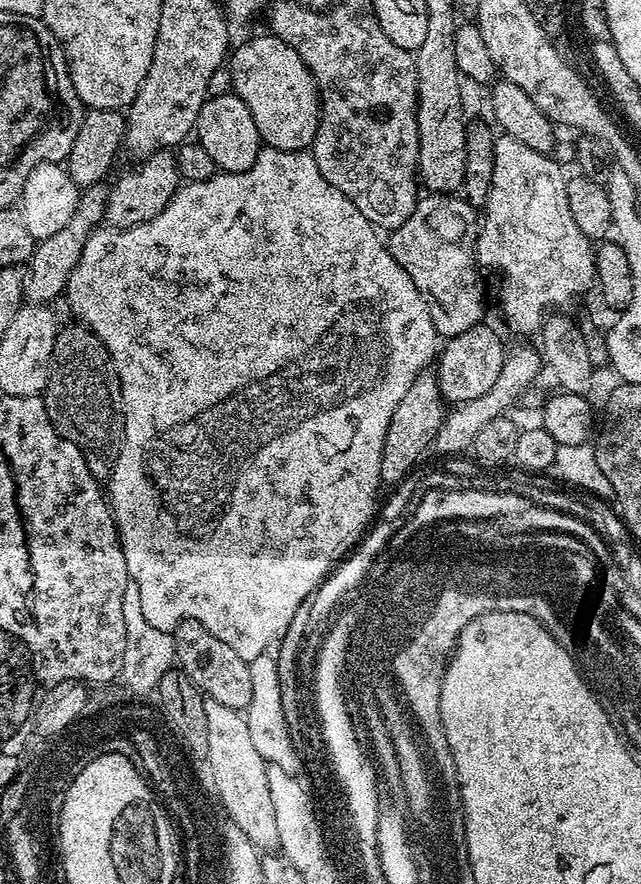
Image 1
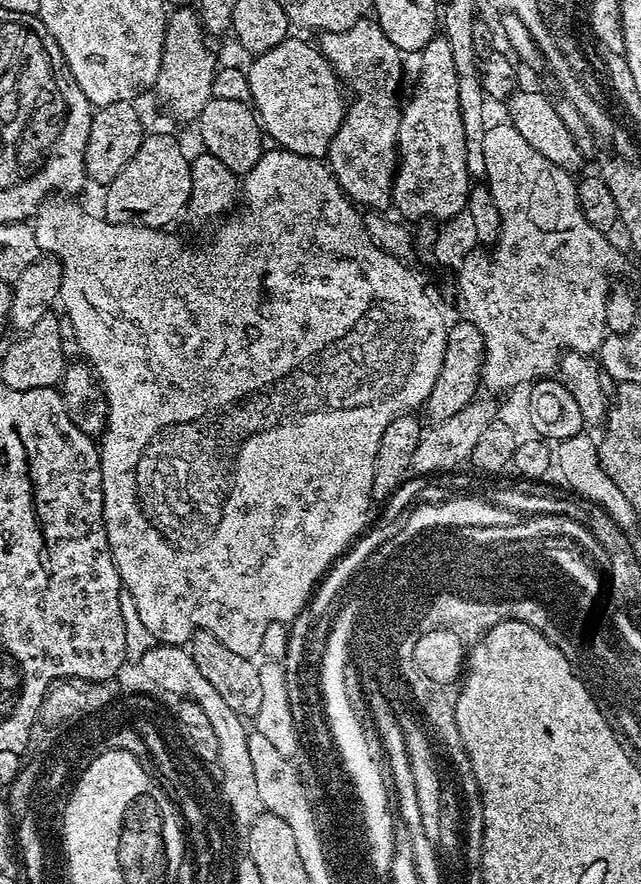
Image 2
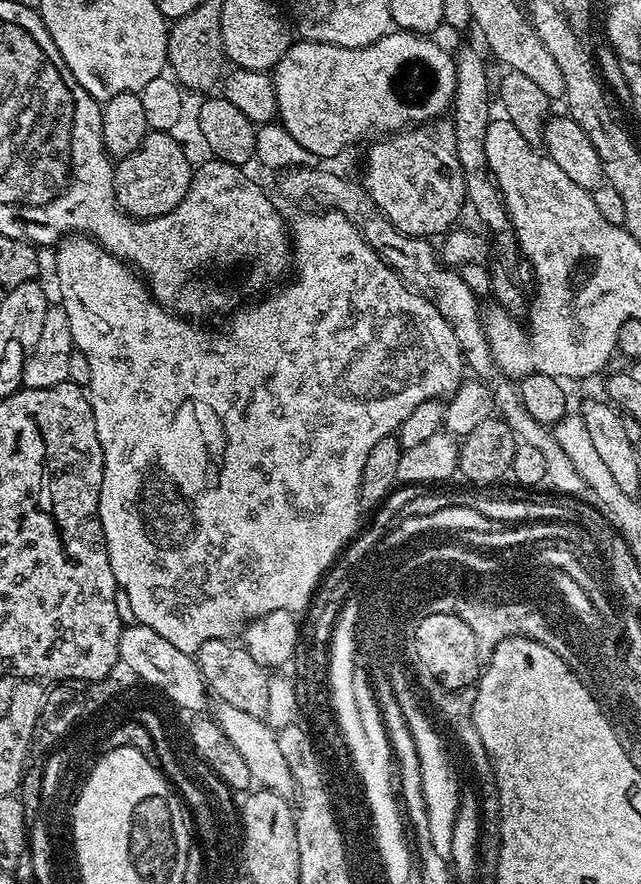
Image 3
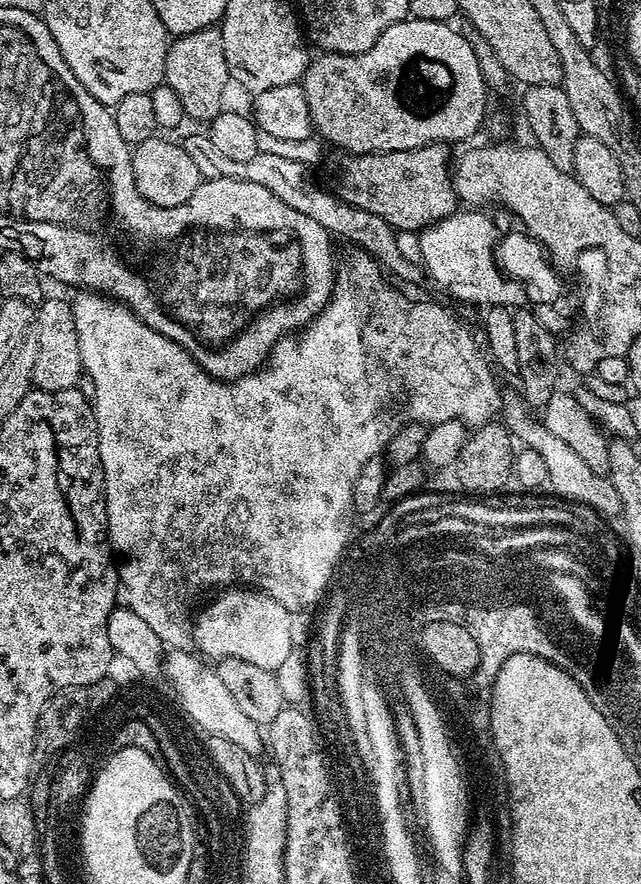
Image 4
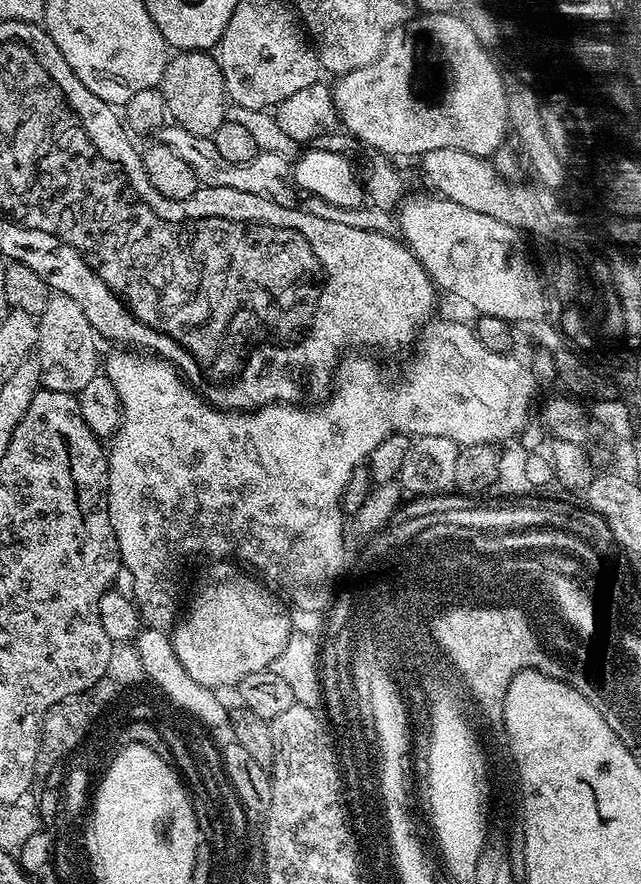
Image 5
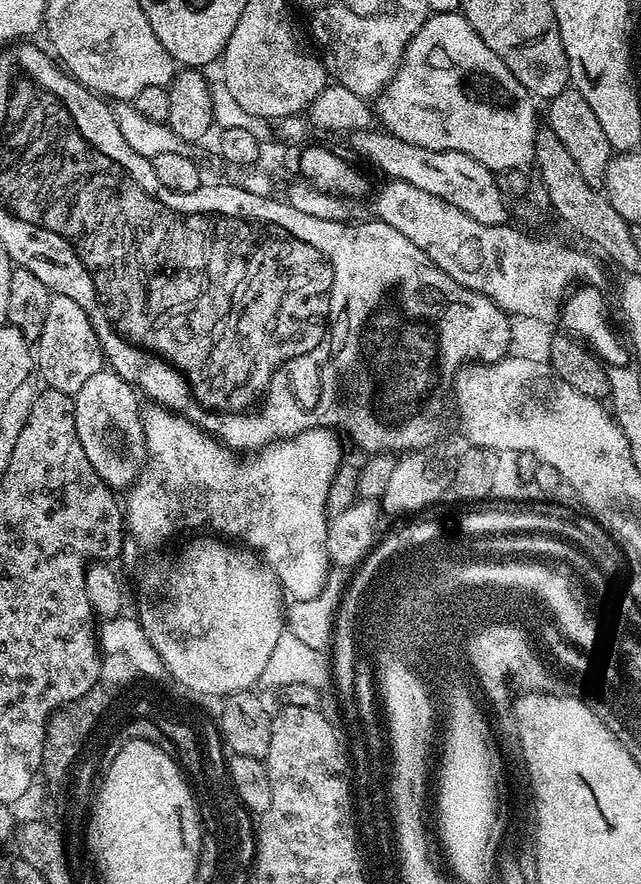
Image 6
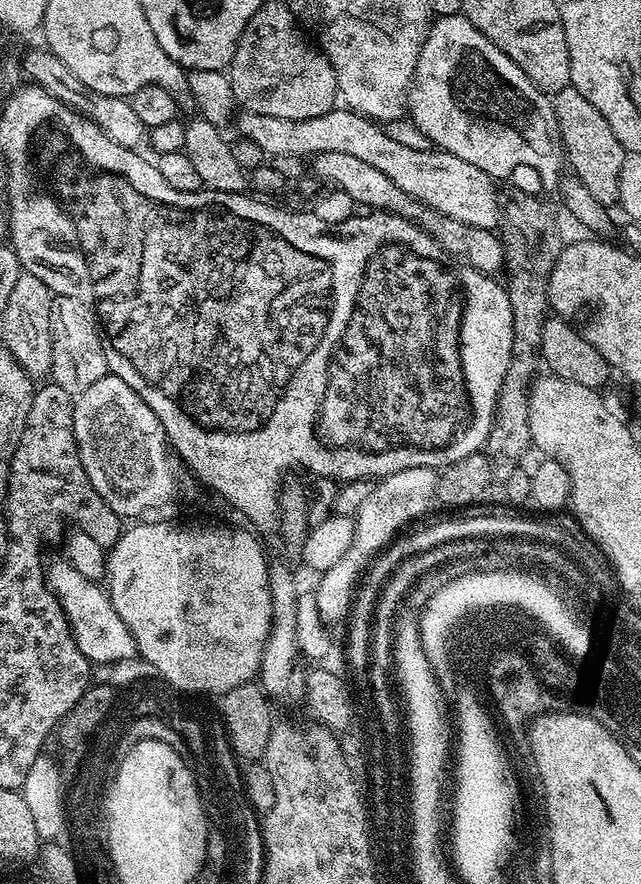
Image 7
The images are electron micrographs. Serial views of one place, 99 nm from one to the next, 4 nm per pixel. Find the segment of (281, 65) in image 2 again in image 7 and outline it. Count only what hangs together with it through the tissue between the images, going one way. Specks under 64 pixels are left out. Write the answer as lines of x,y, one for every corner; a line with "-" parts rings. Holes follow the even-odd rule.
463,14
439,17
432,27
429,28
428,37
422,46
420,57
418,58
416,74
412,78
412,86
408,90
408,107
406,112
422,130
422,134
426,134
426,138
430,138
430,142
439,151
454,154
458,158
462,158
462,162
470,162
470,166
478,166
478,170
482,170
488,176
499,178
499,176
510,175
515,168
533,168
540,175
541,182
546,187
552,189
555,189
562,179
562,173
566,168
566,155
562,143
562,129
559,126
559,120
553,108
553,97
540,90
522,72
519,66
512,62
498,46
494,46
493,42
490,42
485,34
480,33

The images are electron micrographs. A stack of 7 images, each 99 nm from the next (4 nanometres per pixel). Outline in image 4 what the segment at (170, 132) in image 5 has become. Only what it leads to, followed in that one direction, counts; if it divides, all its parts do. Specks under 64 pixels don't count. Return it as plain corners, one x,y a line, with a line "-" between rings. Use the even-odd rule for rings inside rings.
207,134
183,137
182,143
186,154
194,158
194,166
198,166
198,174
204,180
238,178
255,187
270,190
270,194
274,194
274,198
282,198
282,202
286,202
290,210
298,210
298,214
306,214
306,218
314,218
314,222
318,222
318,226
322,226
333,237
341,236
359,251
367,252
381,269
387,270
393,277
396,275
397,281
416,280
422,276
421,269
413,261
402,258
402,250
395,241
397,229
391,228
382,218
378,218
378,214
370,214
370,210
362,210
346,203
335,191
327,192
326,189
319,188
308,173
311,172
309,165
290,162
290,158
281,158
278,154
266,154
262,151
256,152
254,158
246,158
246,162
234,162
226,158
226,154
218,150
218,146
214,146

